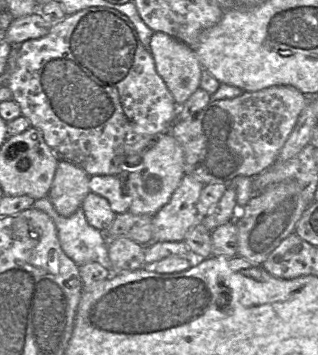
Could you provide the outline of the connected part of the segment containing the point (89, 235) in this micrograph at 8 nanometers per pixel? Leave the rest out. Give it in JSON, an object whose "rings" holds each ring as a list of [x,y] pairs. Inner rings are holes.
{"rings":[[[48,196],[35,200],[32,207],[51,217],[61,248],[78,266],[96,262],[108,270],[109,276],[114,274],[105,234],[87,222],[82,207],[71,216],[64,217],[56,211]]]}

